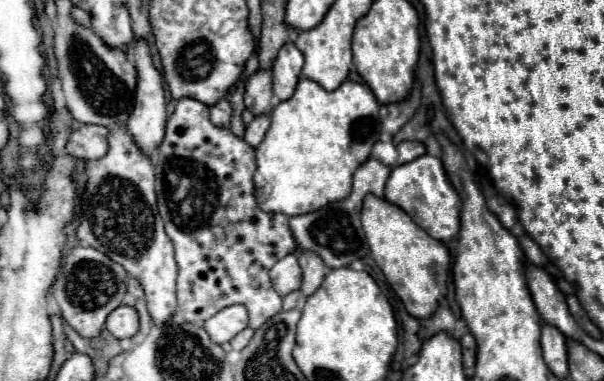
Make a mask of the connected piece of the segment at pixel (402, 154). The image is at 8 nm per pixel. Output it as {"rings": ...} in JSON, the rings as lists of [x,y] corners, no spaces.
{"rings":[[[402,141],[402,143],[396,145],[396,149],[398,149],[396,165],[404,165],[404,163],[408,163],[408,161],[426,153],[424,143],[420,143],[420,141]]]}

